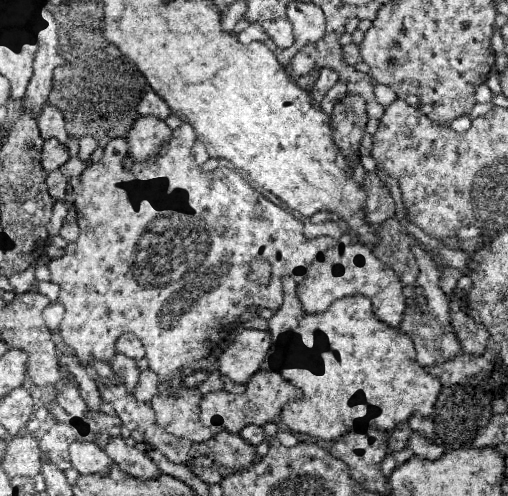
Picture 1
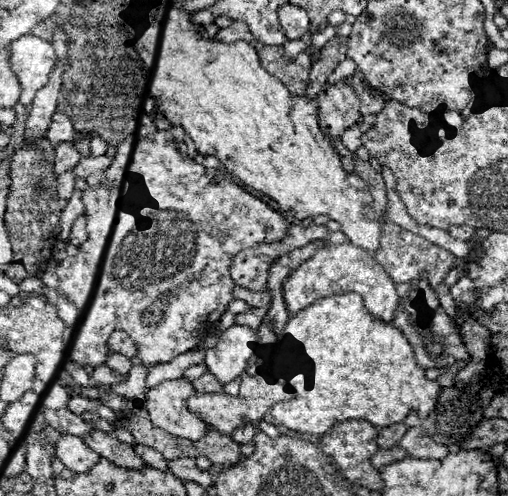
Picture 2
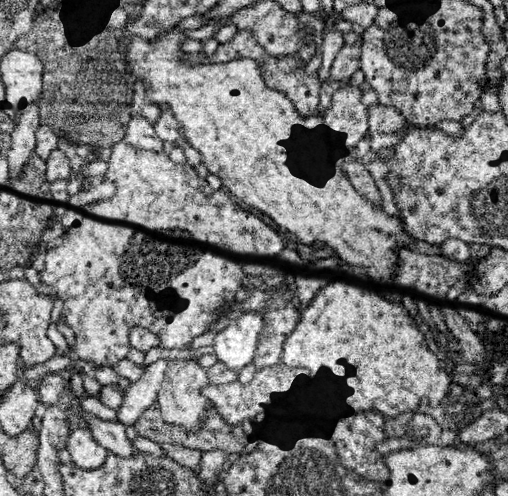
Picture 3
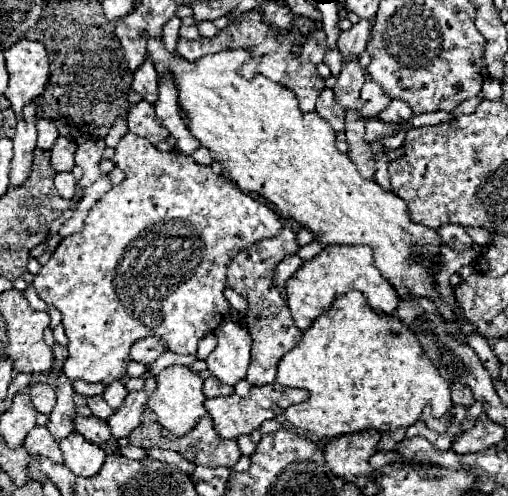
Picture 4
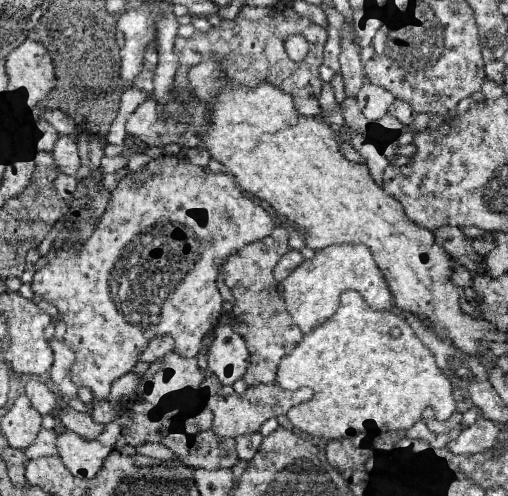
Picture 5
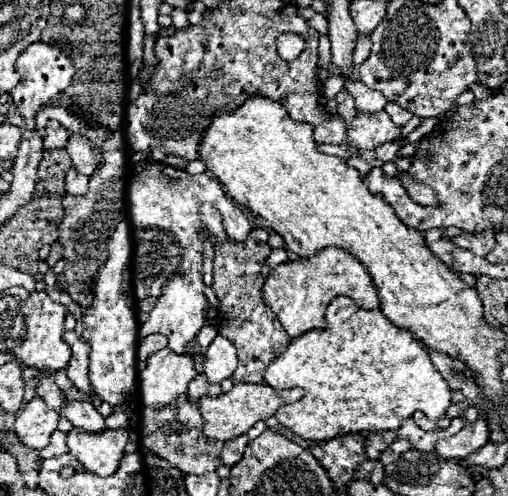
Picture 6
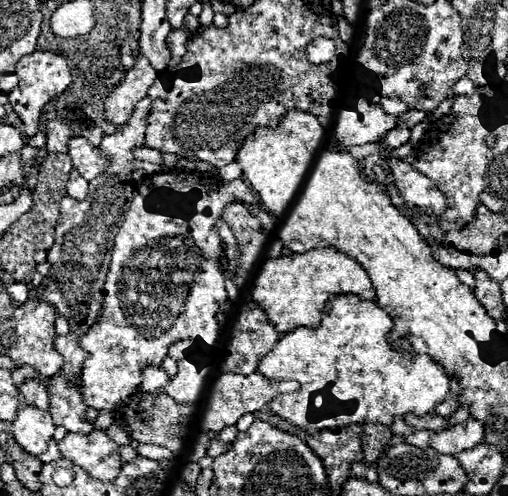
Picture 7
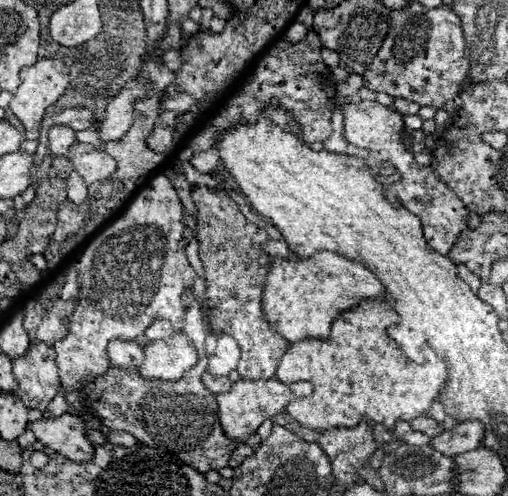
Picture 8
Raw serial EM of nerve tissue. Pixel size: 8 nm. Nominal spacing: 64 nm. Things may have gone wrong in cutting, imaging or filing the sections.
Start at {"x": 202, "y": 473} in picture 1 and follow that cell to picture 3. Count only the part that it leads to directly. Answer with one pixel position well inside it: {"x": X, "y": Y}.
{"x": 190, "y": 459}

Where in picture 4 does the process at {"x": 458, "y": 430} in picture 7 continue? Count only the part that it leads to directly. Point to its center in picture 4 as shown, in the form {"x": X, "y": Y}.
{"x": 485, "y": 435}

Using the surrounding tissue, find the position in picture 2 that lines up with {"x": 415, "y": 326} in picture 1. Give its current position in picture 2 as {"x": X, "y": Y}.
{"x": 410, "y": 324}

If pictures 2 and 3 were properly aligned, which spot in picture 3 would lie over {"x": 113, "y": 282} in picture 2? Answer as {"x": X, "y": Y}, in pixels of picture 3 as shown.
{"x": 130, "y": 275}

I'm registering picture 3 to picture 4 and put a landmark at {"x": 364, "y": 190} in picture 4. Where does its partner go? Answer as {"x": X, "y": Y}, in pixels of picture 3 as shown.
{"x": 360, "y": 208}

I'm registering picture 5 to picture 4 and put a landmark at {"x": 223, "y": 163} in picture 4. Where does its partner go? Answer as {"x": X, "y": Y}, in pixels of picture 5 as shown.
{"x": 223, "y": 163}

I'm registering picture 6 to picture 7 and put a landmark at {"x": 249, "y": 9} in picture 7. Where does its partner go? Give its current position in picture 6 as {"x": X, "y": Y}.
{"x": 220, "y": 4}

